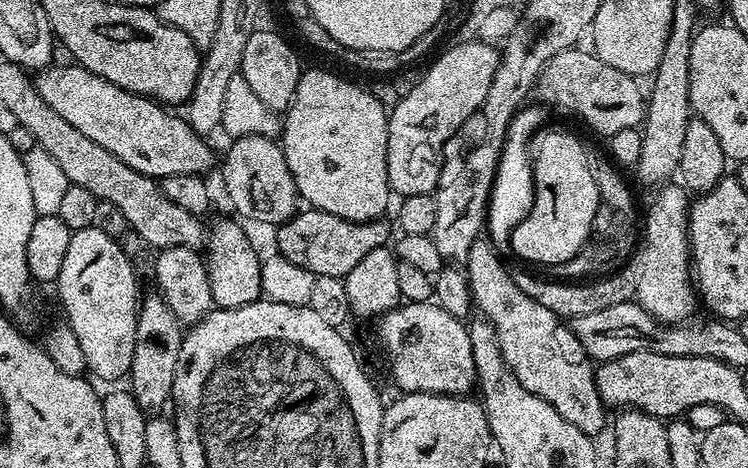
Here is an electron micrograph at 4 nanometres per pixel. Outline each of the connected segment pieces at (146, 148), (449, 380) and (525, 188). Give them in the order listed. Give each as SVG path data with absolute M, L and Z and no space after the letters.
M67 62L61 68L49 66L35 73L36 89L38 94L46 101L46 106L52 107L70 126L75 126L86 138L91 138L93 142L98 142L105 150L110 150L126 166L138 170L142 174L153 178L169 176L170 174L190 174L198 176L211 171L214 168L214 153L207 145L205 137L198 135L189 126L187 119L183 115L175 116L175 111L169 110L163 103L147 96L140 96L137 92L126 90L122 86L114 86L106 78L94 74L90 70L80 67L75 62Z
M434 302L401 303L379 317L376 336L388 355L392 380L405 392L433 392L443 396L466 396L477 387L469 325L446 314Z
M526 104L516 112L507 134L504 146L497 157L496 171L493 175L492 192L489 196L486 232L489 243L494 249L504 254L511 249L511 238L518 224L526 218L533 206L532 156L530 147L537 132L541 131L550 121L552 114L549 105Z

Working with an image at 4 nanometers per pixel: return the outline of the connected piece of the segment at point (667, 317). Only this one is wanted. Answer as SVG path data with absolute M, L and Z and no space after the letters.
M672 186L657 191L661 192L649 206L648 217L642 220L642 243L638 248L641 270L634 300L661 324L682 324L697 315L696 304L698 308L698 289L694 283L688 238L690 196L683 187L668 187Z

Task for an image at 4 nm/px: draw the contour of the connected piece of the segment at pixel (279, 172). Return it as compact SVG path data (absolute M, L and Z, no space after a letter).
M238 136L228 152L223 153L222 169L227 193L230 194L237 217L257 220L260 224L279 226L298 211L296 183L286 166L283 147L270 136Z

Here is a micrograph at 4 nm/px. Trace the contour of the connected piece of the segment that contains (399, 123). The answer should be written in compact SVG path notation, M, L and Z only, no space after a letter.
M469 38L465 44L453 43L443 49L440 55L431 61L428 73L397 102L388 112L388 149L386 150L386 170L388 187L397 197L414 194L432 194L440 177L440 166L444 152L444 143L467 122L475 117L486 102L490 84L500 65L500 52L491 43Z

